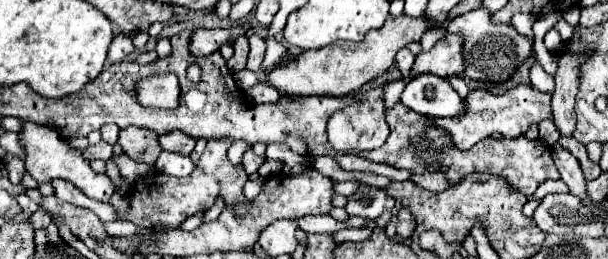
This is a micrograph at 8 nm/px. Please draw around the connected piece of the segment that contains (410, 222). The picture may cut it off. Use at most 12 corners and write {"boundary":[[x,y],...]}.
{"boundary":[[406,206],[398,212],[398,236],[410,238],[416,218]]}

